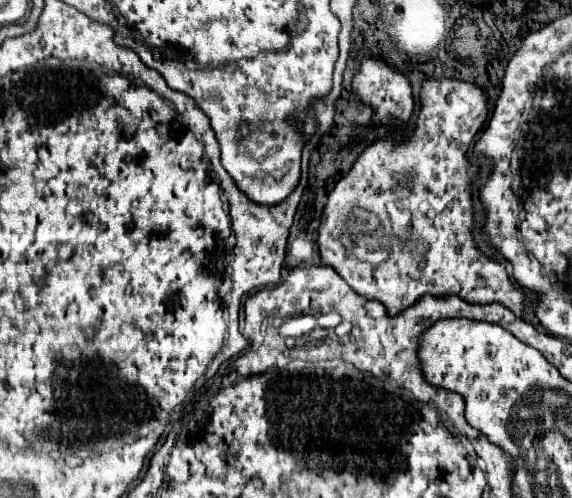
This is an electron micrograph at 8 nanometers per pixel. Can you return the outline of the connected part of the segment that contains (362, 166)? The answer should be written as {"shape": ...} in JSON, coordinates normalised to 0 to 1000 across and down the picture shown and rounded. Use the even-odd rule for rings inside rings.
{"shape":[[[750,159],[740,163],[736,175],[736,223],[729,239],[729,259],[715,279],[698,279],[701,287],[687,287],[687,275],[656,283],[645,291],[624,319],[624,327],[614,335],[614,343],[586,371],[586,380],[575,392],[575,404],[565,424],[561,456],[558,456],[558,500],[561,500],[561,524],[568,532],[579,532],[603,564],[607,572],[642,596],[666,604],[684,633],[719,616],[736,592],[781,592],[795,588],[809,596],[820,608],[876,608],[890,620],[907,620],[907,637],[914,624],[914,580],[900,576],[893,560],[883,548],[883,536],[855,516],[848,516],[830,492],[823,472],[827,452],[827,404],[823,404],[823,363],[834,351],[834,335],[827,335],[816,323],[816,299],[827,295],[827,279],[834,275],[837,259],[844,255],[851,239],[851,195],[848,183],[837,171],[799,163],[799,159]],[[677,412],[691,412],[694,420],[708,420],[719,428],[719,456],[694,460],[677,456]],[[628,420],[649,432],[663,436],[663,460],[631,460],[624,456]],[[600,484],[614,484],[621,496],[621,484],[635,484],[642,504],[656,500],[680,500],[680,520],[670,528],[642,528],[628,524],[614,496],[607,496]]]}

